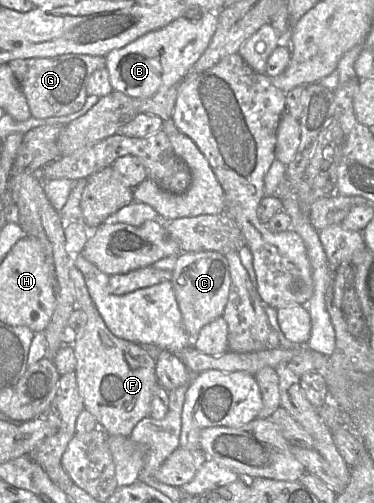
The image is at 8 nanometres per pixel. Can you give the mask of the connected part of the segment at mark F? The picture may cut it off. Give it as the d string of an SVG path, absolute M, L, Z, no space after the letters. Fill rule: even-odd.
M74 265L70 267L70 278L74 286L77 308L82 309L87 321L78 332L73 344L76 357L76 379L83 398L84 408L97 420L98 427L108 435L130 436L135 425L151 412L152 399L158 386L156 360L139 343L116 337L105 325L87 289L82 272Z

